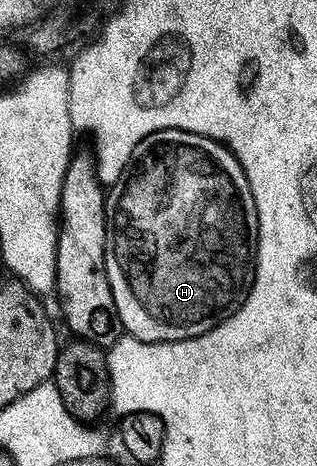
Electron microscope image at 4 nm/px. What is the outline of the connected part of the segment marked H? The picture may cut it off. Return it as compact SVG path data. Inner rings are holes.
M159 129L157 133L152 133L149 137L142 139L144 144L144 153L140 159L136 159L134 163L128 163L121 173L122 183L120 184L120 195L116 201L107 201L107 203L114 203L106 207L106 243L104 244L104 254L106 255L106 275L110 279L110 291L114 295L114 307L116 308L116 315L119 324L122 326L123 332L129 337L137 337L139 341L181 341L182 339L190 339L202 335L206 331L210 331L216 326L216 322L225 321L232 312L244 302L244 298L248 296L250 287L256 278L256 248L258 247L258 215L254 207L254 195L250 191L250 183L246 179L246 175L242 171L242 167L238 163L238 159L231 151L219 141L203 137L197 133L191 133L185 129Z

